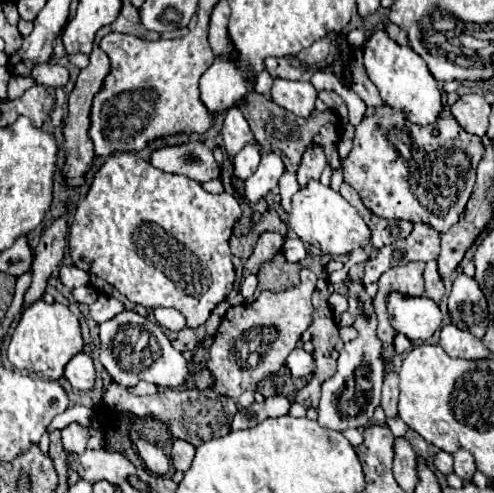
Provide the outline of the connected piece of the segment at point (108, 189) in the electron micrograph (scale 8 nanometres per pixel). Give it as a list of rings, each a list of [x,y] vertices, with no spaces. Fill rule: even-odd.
[[[116,152],[98,168],[86,198],[76,208],[68,236],[70,258],[76,268],[104,278],[130,302],[146,308],[176,308],[186,318],[186,328],[198,328],[232,292],[234,266],[228,240],[240,214],[240,204],[230,194],[210,194],[198,182],[166,174],[138,154]]]

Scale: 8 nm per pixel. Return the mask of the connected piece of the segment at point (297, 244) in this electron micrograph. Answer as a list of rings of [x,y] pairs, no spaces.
[[[286,238],[284,250],[286,250],[286,260],[288,262],[302,262],[308,254],[308,248],[300,238]]]

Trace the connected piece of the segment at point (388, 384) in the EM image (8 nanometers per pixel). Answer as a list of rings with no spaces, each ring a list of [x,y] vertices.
[[[386,372],[384,388],[382,388],[382,404],[380,404],[390,418],[398,418],[398,374]]]

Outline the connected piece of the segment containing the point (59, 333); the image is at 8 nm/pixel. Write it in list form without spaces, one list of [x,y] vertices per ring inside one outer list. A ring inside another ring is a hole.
[[[40,300],[22,312],[22,318],[16,324],[14,334],[10,338],[6,356],[10,364],[16,368],[26,368],[44,378],[58,380],[68,360],[78,352],[82,352],[82,348],[84,348],[84,342],[80,334],[80,324],[78,324],[78,318],[70,312],[70,308],[58,302],[46,304],[44,300]]]

